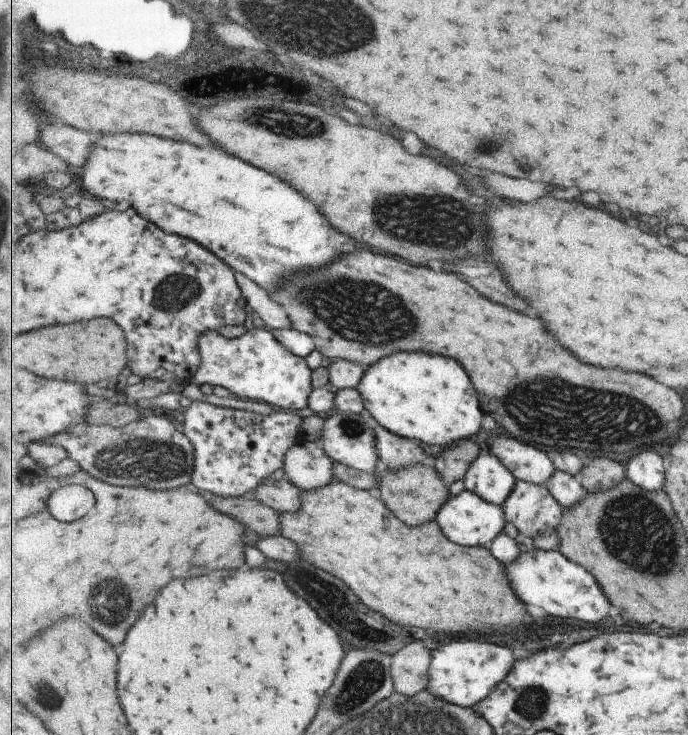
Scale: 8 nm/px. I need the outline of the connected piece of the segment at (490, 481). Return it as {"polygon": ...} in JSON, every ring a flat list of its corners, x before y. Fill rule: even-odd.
{"polygon":[[489,452,479,454,477,460,473,460,463,481,465,488,479,494,483,500,502,507,517,484,512,469]]}

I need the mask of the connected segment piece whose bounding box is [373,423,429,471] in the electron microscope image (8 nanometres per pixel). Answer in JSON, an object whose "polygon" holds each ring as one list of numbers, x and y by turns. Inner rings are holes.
{"polygon":[[379,423,373,426,377,436,377,452,381,460,391,470,409,468,413,464,423,464,429,460,429,454,421,446,421,441,393,434]]}

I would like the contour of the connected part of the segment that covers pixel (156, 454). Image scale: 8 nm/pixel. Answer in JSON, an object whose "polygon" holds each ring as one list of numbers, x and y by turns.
{"polygon":[[167,415,140,417,118,428,81,422,43,442,63,445,85,472,113,486,169,490,193,485,195,446]]}

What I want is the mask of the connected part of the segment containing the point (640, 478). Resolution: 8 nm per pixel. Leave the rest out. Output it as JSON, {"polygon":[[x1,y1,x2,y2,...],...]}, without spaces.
{"polygon":[[641,452,627,464,627,476,631,482,639,484,643,490,661,490,665,486,665,466,663,458,655,452]]}

